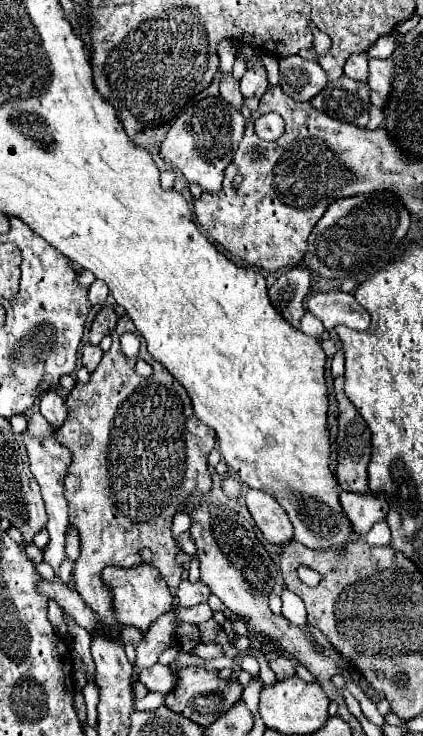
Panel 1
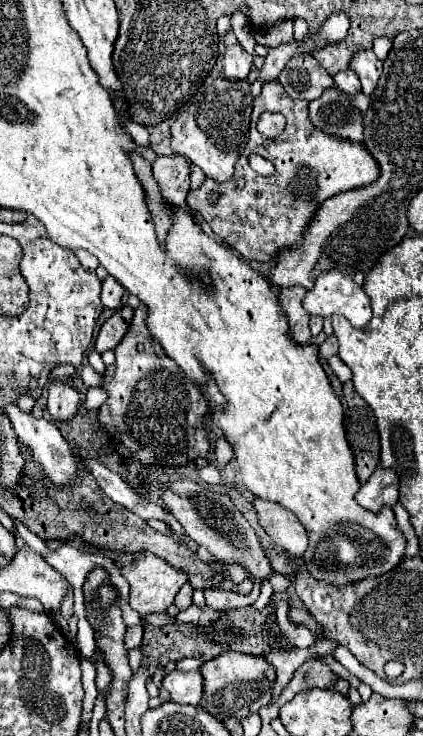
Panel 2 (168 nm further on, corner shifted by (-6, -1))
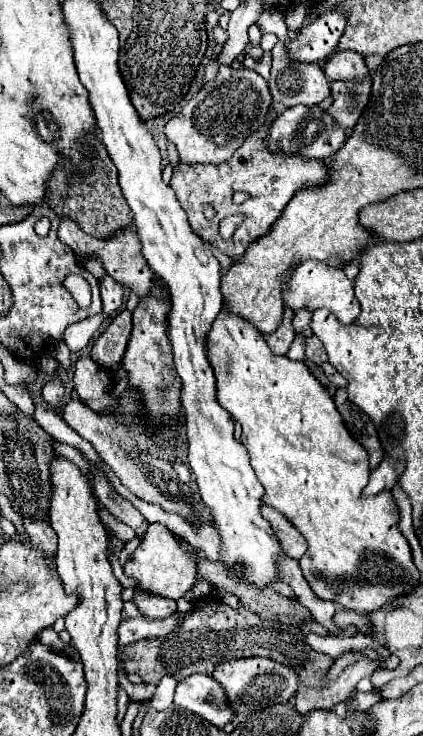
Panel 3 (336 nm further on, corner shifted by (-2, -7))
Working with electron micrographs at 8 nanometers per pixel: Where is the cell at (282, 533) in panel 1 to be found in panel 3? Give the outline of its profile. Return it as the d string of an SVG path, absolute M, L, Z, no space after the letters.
M263 506L261 514L263 514L265 520L269 520L271 528L275 530L275 534L277 534L277 538L279 538L283 550L285 550L285 554L289 558L299 560L307 550L307 540L299 534L299 530L281 512L277 512L271 506Z

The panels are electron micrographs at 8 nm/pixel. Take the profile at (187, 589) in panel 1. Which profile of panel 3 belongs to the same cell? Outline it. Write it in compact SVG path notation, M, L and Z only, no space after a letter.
M137 590L135 596L133 596L133 602L135 606L139 608L139 612L149 618L149 620L155 620L155 618L169 618L177 612L177 604L175 600L169 600L169 598L161 598L157 594L149 594L149 592L143 592L143 590Z

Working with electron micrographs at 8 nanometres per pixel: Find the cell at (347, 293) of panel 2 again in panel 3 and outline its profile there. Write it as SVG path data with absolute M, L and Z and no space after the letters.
M303 260L289 276L289 280L283 286L283 302L285 306L293 310L317 310L327 308L331 310L341 324L355 322L357 314L361 312L361 306L353 294L353 282L343 274L341 268L331 268L319 260Z

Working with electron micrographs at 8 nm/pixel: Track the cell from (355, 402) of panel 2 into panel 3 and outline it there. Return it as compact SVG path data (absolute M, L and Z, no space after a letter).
M339 388L335 392L335 406L343 414L343 420L345 420L347 428L349 428L349 432L353 434L353 438L367 448L367 452L369 452L369 466L375 468L381 462L385 452L381 448L381 442L379 442L379 436L377 436L377 430L375 430L371 418L367 414L363 414L357 406L349 404L345 388Z

